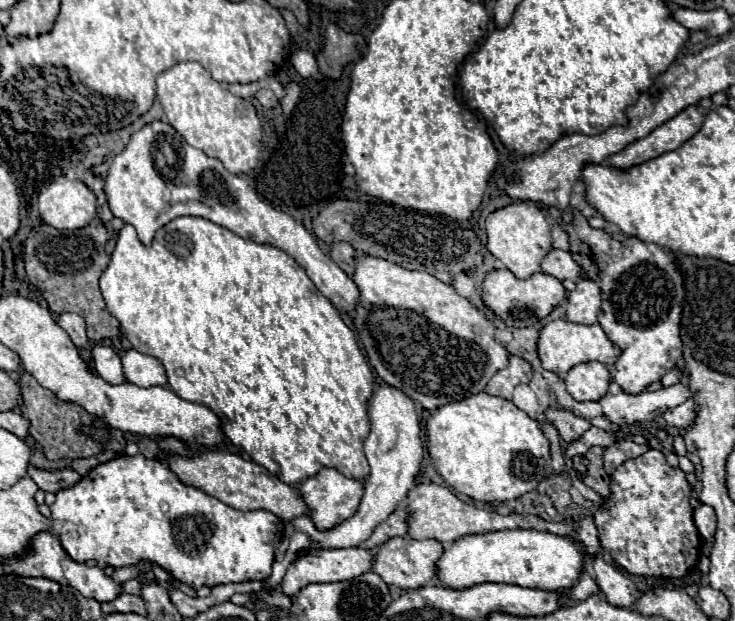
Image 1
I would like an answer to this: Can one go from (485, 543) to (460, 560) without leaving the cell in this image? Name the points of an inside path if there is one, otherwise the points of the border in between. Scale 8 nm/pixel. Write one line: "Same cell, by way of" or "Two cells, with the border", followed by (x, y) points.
Same cell, by way of (468, 546)

